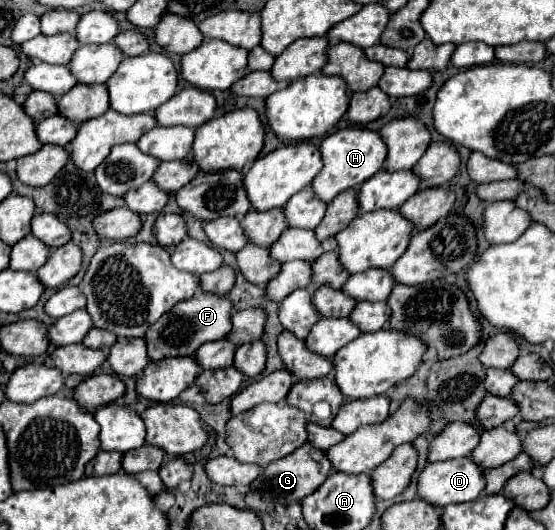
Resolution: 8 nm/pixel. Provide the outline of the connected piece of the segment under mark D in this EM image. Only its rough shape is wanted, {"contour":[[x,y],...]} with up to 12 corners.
{"contour":[[469,456],[427,464],[417,498],[437,508],[477,500]]}

